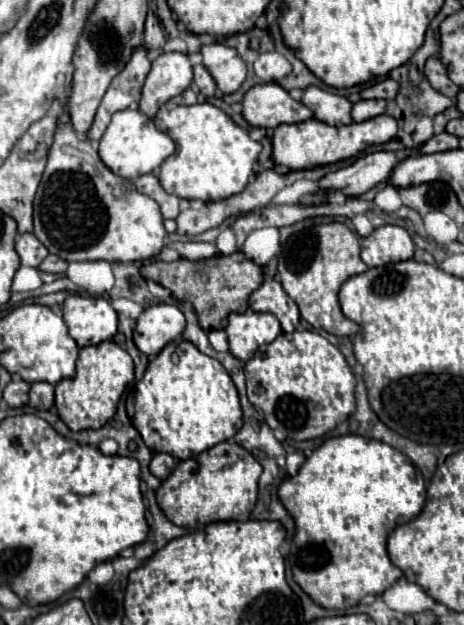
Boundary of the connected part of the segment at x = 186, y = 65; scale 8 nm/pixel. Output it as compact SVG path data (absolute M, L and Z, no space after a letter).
M162 53L152 61L152 69L146 77L138 111L146 117L154 117L160 105L180 95L192 83L192 65L184 53Z

